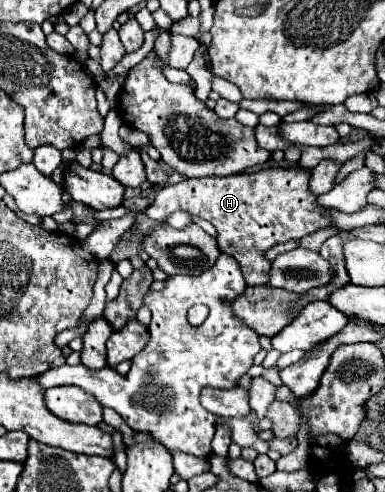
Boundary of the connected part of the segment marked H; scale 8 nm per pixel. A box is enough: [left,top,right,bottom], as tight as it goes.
[144,166,330,286]

